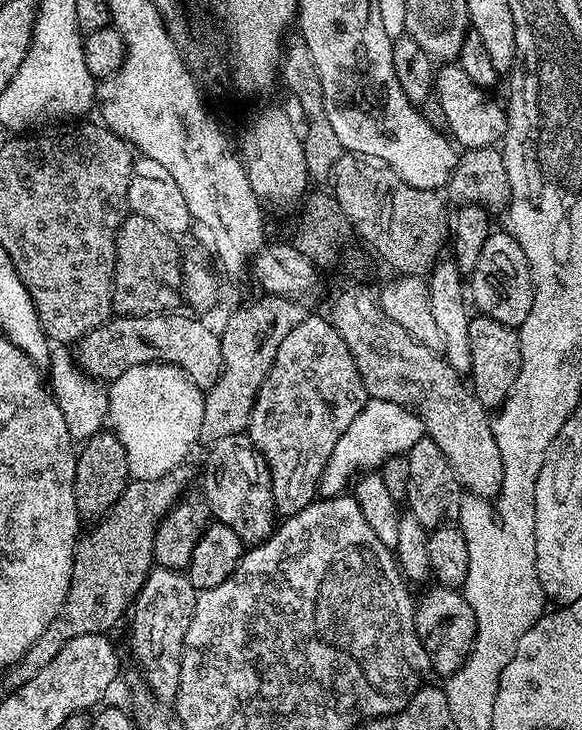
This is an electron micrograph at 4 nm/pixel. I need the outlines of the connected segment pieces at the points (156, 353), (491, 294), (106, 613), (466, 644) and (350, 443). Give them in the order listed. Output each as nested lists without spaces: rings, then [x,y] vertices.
[[[161,314],[158,316],[116,316],[107,320],[98,330],[86,334],[78,341],[78,363],[93,380],[111,382],[119,378],[126,370],[139,364],[173,364],[181,368],[187,376],[202,390],[210,389],[222,374],[222,346],[220,333],[214,327],[195,320],[192,316],[176,316],[180,314]]]
[[[493,231],[486,246],[482,246],[478,266],[470,274],[470,296],[474,304],[476,299],[476,304],[480,307],[477,309],[483,315],[511,328],[519,329],[526,314],[530,314],[530,306],[534,302],[532,269],[528,267],[526,254],[522,254],[518,242],[507,231]]]
[[[188,467],[170,470],[170,474],[162,474],[162,478],[132,480],[107,514],[99,517],[93,523],[96,525],[77,539],[70,590],[62,602],[62,610],[58,610],[50,626],[46,626],[42,638],[30,646],[18,664],[8,669],[6,679],[9,689],[21,688],[26,681],[34,678],[34,674],[51,662],[54,654],[58,654],[66,642],[82,634],[102,636],[111,633],[111,628],[123,614],[125,617],[136,595],[140,593],[140,587],[144,585],[144,579],[154,567],[154,534],[160,519],[189,491],[188,483],[195,476],[197,479],[197,469],[195,472]]]
[[[432,586],[428,590],[421,600],[419,597],[415,601],[416,633],[432,663],[431,671],[437,672],[441,678],[447,678],[453,676],[468,660],[476,641],[476,619],[463,591],[443,586]]]
[[[368,399],[362,406],[358,418],[350,422],[346,434],[342,434],[342,438],[338,438],[337,444],[334,445],[334,454],[330,454],[326,470],[322,470],[319,495],[324,498],[341,495],[347,489],[344,487],[348,483],[349,487],[357,474],[367,474],[379,469],[385,460],[405,455],[412,449],[414,442],[418,442],[425,435],[424,423],[415,412],[394,402]]]

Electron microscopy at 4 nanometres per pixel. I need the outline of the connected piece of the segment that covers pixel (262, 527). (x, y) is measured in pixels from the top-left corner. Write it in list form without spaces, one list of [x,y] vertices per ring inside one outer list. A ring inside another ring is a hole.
[[[230,434],[230,438],[220,438],[207,451],[204,472],[202,468],[202,495],[210,506],[212,520],[230,526],[245,546],[261,544],[272,535],[278,524],[272,479],[264,456],[252,446],[247,434]]]

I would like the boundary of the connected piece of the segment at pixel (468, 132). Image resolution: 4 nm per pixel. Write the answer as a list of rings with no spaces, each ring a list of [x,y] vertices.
[[[445,63],[437,71],[434,98],[446,114],[447,131],[451,139],[461,149],[490,148],[503,141],[504,131],[508,129],[508,114],[505,105],[501,101],[499,104],[485,89],[474,86],[474,82],[466,78],[459,63]]]

